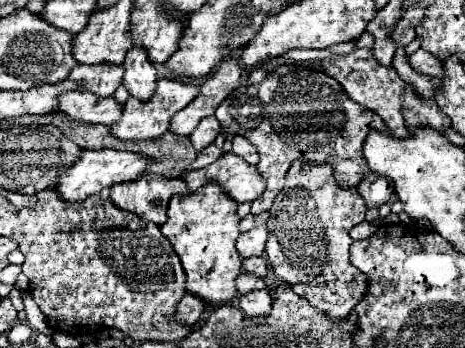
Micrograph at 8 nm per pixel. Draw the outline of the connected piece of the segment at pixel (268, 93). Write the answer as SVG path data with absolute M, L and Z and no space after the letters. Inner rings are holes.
M283 65L269 75L271 77L265 77L259 85L235 89L215 111L215 117L227 133L243 135L257 147L259 155L263 155L257 167L269 187L261 193L259 199L251 203L251 213L259 215L271 209L273 199L283 189L283 177L297 157L305 157L315 163L325 161L333 165L335 179L343 187L357 187L369 171L363 157L363 141L371 129L383 129L383 133L389 133L387 125L383 125L383 119L379 119L379 115L371 113L367 107L351 101L347 93L343 93L343 87L323 71ZM235 105L261 107L255 107L253 113L235 115ZM275 141L283 141L283 145L275 149Z

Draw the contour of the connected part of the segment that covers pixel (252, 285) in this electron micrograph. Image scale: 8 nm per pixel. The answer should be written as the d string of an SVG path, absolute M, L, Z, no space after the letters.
M241 273L237 279L237 293L239 295L245 295L245 293L255 291L255 289L263 289L263 287L265 287L265 281L259 277L253 277L249 273Z

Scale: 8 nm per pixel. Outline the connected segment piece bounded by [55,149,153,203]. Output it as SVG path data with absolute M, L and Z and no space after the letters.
M85 149L81 151L81 157L75 165L71 165L57 181L55 191L59 193L61 199L69 201L69 203L77 203L83 201L95 193L99 193L105 187L111 187L115 183L125 183L131 179L137 179L153 161L147 159L145 155L137 155L137 153L129 153L129 151L115 151L115 149L99 149L99 151L91 151Z

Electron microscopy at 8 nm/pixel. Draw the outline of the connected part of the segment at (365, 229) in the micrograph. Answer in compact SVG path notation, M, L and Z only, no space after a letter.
M363 221L363 223L359 223L359 225L355 225L355 227L351 229L351 239L353 239L353 241L357 241L357 239L367 239L367 237L371 237L371 235L375 233L375 229L377 229L375 223Z

